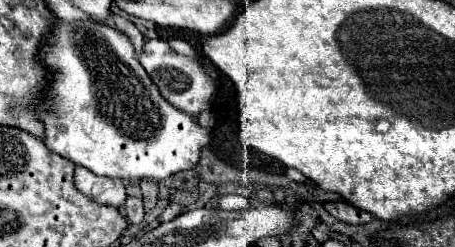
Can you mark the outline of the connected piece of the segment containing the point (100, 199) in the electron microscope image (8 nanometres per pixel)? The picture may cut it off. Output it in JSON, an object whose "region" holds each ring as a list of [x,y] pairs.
{"region":[[[85,167],[75,169],[75,187],[87,197],[91,197],[93,201],[103,205],[113,205],[113,207],[121,207],[127,197],[125,185],[121,179],[99,177]]]}

